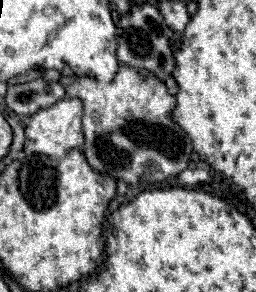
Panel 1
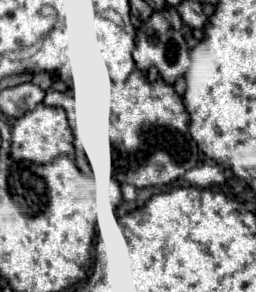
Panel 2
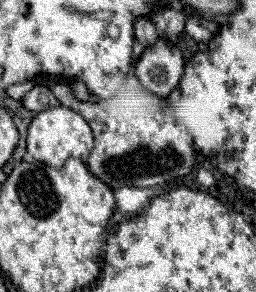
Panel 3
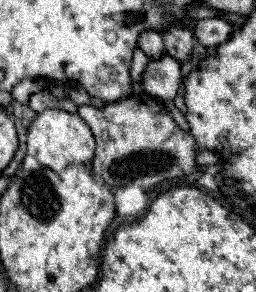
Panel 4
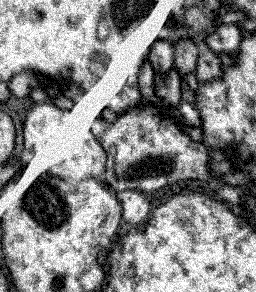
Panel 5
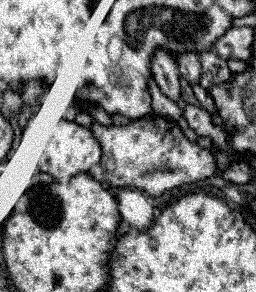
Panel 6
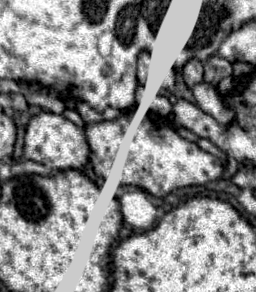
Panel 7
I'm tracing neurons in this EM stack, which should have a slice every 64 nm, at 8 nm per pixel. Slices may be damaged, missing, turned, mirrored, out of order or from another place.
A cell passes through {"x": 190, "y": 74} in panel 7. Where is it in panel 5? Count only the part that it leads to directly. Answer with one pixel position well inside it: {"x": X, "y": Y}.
{"x": 186, "y": 51}

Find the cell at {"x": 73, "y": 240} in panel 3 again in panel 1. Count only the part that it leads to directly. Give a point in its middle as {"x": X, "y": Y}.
{"x": 46, "y": 213}

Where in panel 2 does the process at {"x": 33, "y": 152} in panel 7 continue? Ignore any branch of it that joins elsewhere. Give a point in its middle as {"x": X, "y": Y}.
{"x": 39, "y": 135}

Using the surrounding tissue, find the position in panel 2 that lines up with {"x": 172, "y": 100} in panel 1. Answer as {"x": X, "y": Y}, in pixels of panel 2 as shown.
{"x": 179, "y": 97}

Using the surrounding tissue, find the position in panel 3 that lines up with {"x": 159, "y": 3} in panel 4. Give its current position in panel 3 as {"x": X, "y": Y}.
{"x": 159, "y": 1}

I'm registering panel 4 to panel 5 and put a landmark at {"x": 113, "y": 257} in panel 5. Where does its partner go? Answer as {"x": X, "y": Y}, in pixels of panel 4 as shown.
{"x": 106, "y": 254}

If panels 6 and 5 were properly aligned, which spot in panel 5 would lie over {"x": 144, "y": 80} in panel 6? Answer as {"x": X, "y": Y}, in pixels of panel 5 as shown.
{"x": 139, "y": 77}

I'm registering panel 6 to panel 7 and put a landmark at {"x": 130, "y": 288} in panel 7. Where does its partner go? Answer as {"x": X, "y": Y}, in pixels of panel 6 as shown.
{"x": 128, "y": 288}

